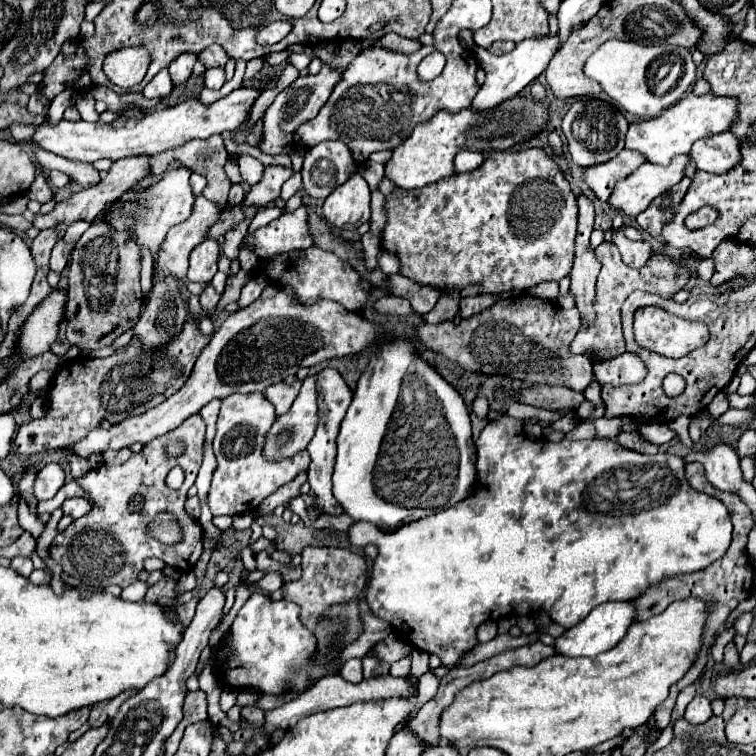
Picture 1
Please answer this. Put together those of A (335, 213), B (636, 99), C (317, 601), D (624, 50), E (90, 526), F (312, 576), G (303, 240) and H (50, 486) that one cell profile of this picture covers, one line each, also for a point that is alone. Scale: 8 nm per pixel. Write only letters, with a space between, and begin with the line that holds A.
A
B D
C F
E
G
H

